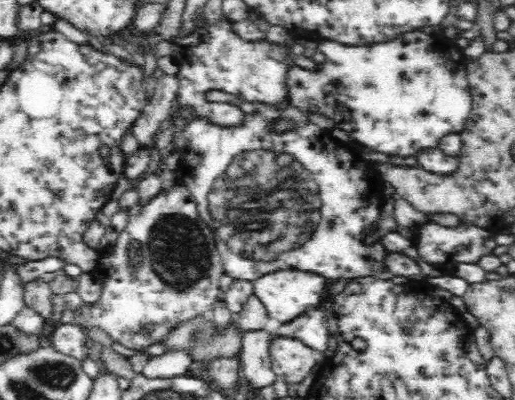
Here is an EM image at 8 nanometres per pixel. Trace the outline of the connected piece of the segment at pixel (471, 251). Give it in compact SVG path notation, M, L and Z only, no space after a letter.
M425 223L416 228L414 243L418 256L431 265L441 267L444 274L451 274L452 269L460 263L477 263L484 255L489 254L485 250L485 240L492 236L492 231L480 226L461 223L456 227L445 227L438 223Z

